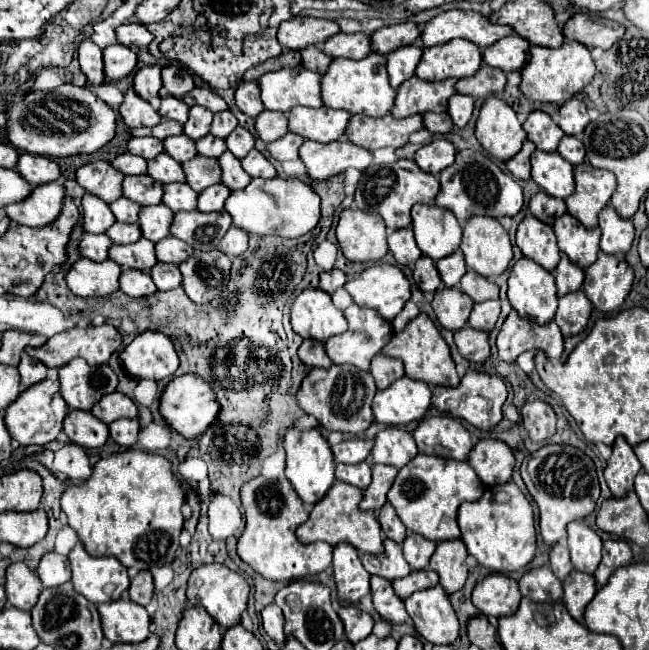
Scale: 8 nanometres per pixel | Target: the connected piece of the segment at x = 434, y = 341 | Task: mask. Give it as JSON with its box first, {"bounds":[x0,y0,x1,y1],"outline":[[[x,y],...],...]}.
{"bounds":[382,312,460,384],"outline":[[[420,312],[412,322],[408,322],[408,326],[402,332],[396,332],[392,336],[392,340],[382,348],[382,354],[400,358],[404,362],[406,376],[410,376],[412,380],[422,380],[426,384],[430,384],[430,382],[460,382],[460,378],[454,370],[454,360],[450,356],[448,344],[440,336],[440,332],[436,330],[436,326],[428,318],[428,314],[424,314],[424,312]]]}

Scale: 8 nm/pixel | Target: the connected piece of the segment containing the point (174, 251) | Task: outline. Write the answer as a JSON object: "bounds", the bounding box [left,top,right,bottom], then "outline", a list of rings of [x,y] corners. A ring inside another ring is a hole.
{"bounds":[156,236,194,264],"outline":[[[168,236],[156,244],[156,256],[160,262],[172,262],[172,264],[182,264],[186,258],[194,254],[194,248],[174,236]]]}

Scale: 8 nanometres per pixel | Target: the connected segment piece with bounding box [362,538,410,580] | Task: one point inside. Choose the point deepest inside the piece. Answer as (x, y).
(390, 564)

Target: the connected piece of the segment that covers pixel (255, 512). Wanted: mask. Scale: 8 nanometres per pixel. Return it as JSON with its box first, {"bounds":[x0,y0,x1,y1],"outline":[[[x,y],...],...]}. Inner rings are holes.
{"bounds":[238,476,332,582],"outline":[[[258,476],[242,486],[240,496],[246,516],[246,526],[242,536],[238,538],[238,556],[248,566],[252,566],[252,570],[256,570],[268,580],[290,582],[290,580],[300,580],[306,576],[320,574],[330,566],[332,562],[330,544],[316,542],[306,546],[296,540],[294,532],[300,526],[300,522],[306,522],[308,506],[300,500],[300,496],[294,492],[288,480],[278,482]]]}

